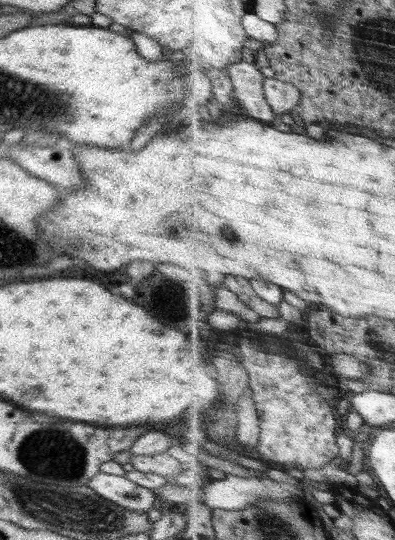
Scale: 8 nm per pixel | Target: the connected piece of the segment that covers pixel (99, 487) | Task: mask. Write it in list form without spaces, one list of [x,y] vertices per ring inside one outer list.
[[[99,471],[87,485],[98,495],[127,510],[149,514],[162,513],[154,492],[127,480],[125,475],[118,476]]]

